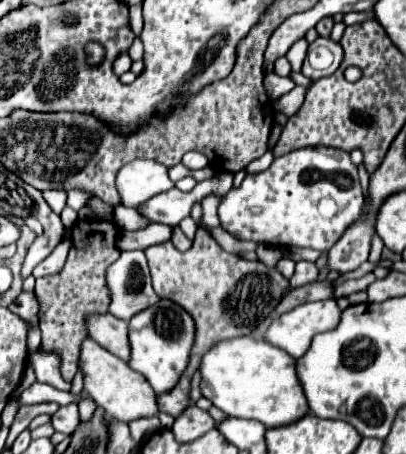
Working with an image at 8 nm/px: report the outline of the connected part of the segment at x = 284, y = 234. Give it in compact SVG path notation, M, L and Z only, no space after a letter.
M311 146L299 148L285 156L273 160L273 164L259 172L247 174L241 186L231 188L219 202L219 220L221 226L233 234L237 240L253 240L269 246L297 246L297 248L315 248L327 252L345 228L359 216L365 196L359 182L357 166L351 162L349 152L331 146Z

